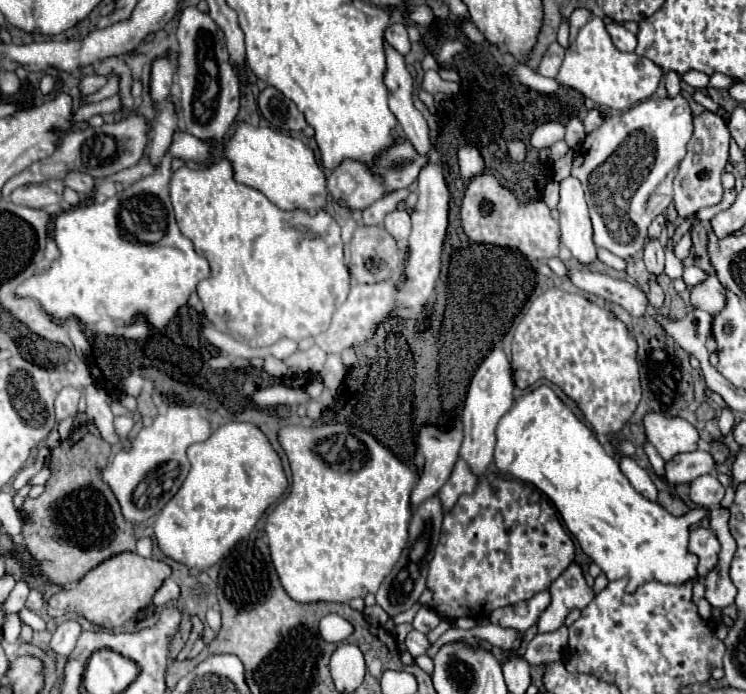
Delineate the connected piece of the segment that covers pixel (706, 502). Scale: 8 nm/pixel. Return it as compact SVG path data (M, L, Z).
M711 474L695 478L689 486L691 486L689 498L701 508L711 508L713 504L721 504L721 500L725 496L725 488Z

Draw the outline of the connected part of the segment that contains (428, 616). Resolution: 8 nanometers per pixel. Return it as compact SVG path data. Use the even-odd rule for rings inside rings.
M419 608L419 612L417 612L417 616L415 616L415 620L413 620L413 628L417 630L417 632L421 632L421 634L427 634L427 632L431 632L437 624L441 622L441 618L437 618L437 614L433 614L433 610L429 610L429 608Z

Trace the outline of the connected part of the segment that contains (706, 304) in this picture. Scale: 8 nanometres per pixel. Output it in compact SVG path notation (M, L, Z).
M709 274L709 278L703 284L693 286L691 288L691 302L693 302L695 308L705 310L711 316L719 314L725 308L725 304L727 304L725 288L721 286L719 278L715 274Z

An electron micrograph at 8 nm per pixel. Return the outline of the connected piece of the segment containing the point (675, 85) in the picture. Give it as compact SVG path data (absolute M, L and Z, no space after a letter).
M667 72L667 76L665 76L665 88L667 88L669 96L677 96L679 94L679 82L681 82L681 78L679 78L677 72Z

